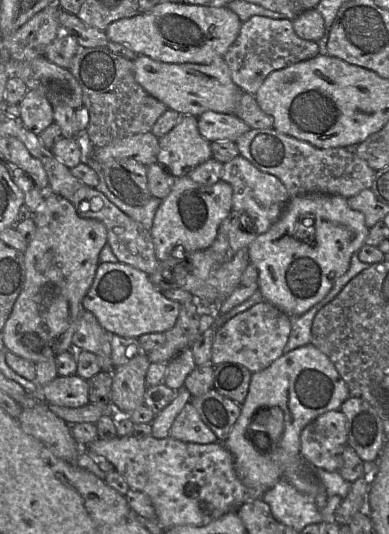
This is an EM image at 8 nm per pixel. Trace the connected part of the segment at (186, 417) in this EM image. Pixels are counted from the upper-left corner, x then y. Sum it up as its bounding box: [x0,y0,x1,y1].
[169,402,218,444]

